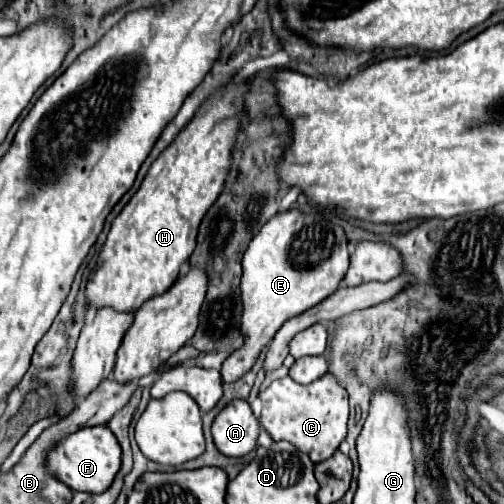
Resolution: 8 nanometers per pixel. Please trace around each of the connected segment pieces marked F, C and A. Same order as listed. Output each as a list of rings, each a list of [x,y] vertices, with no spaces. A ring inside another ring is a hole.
[[[106,426],[84,428],[74,434],[68,434],[50,454],[48,454],[48,468],[56,478],[60,478],[70,490],[88,492],[88,494],[102,494],[110,488],[116,472],[120,470],[120,446],[114,438],[112,430]]]
[[[326,374],[316,382],[302,386],[290,376],[272,382],[264,392],[260,392],[262,408],[262,428],[278,442],[286,440],[296,448],[304,450],[314,464],[330,458],[348,432],[348,392]]]
[[[232,400],[214,420],[212,436],[224,456],[246,456],[256,448],[260,422],[246,400]]]

